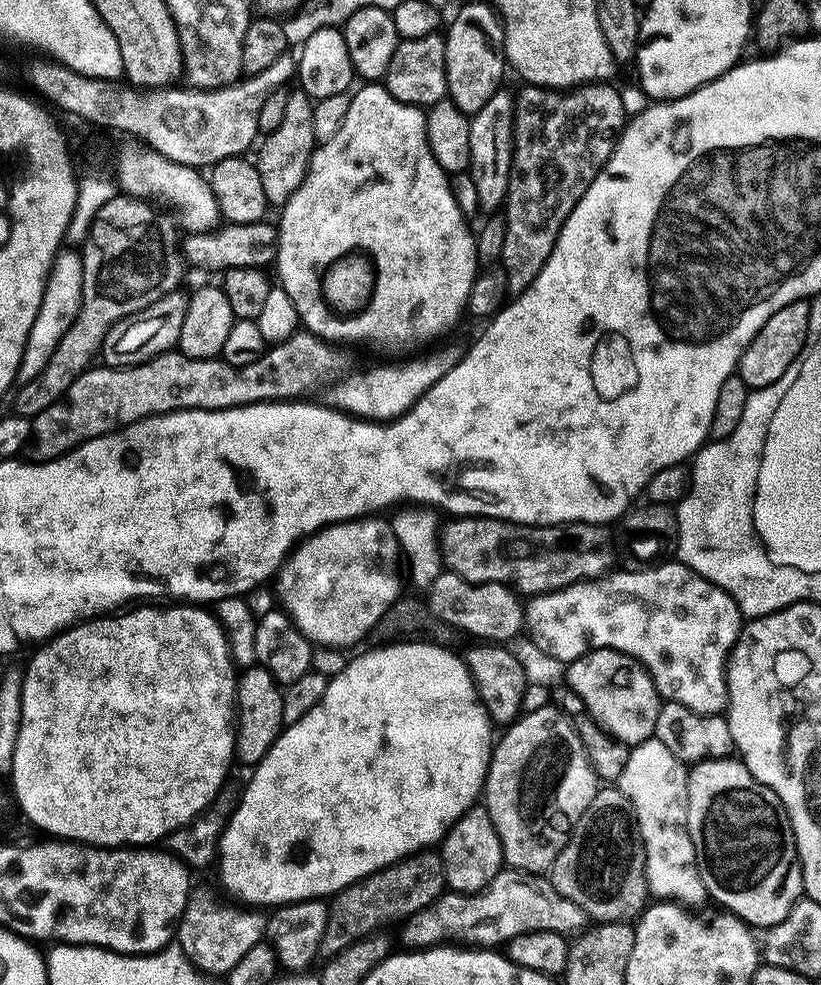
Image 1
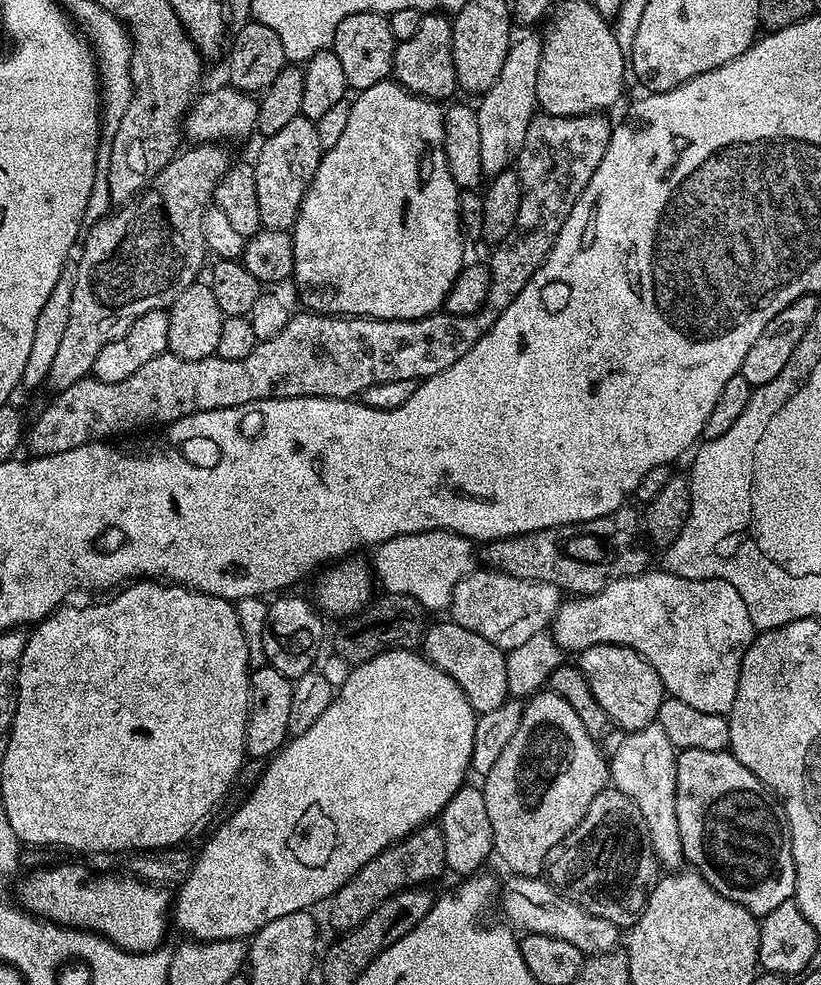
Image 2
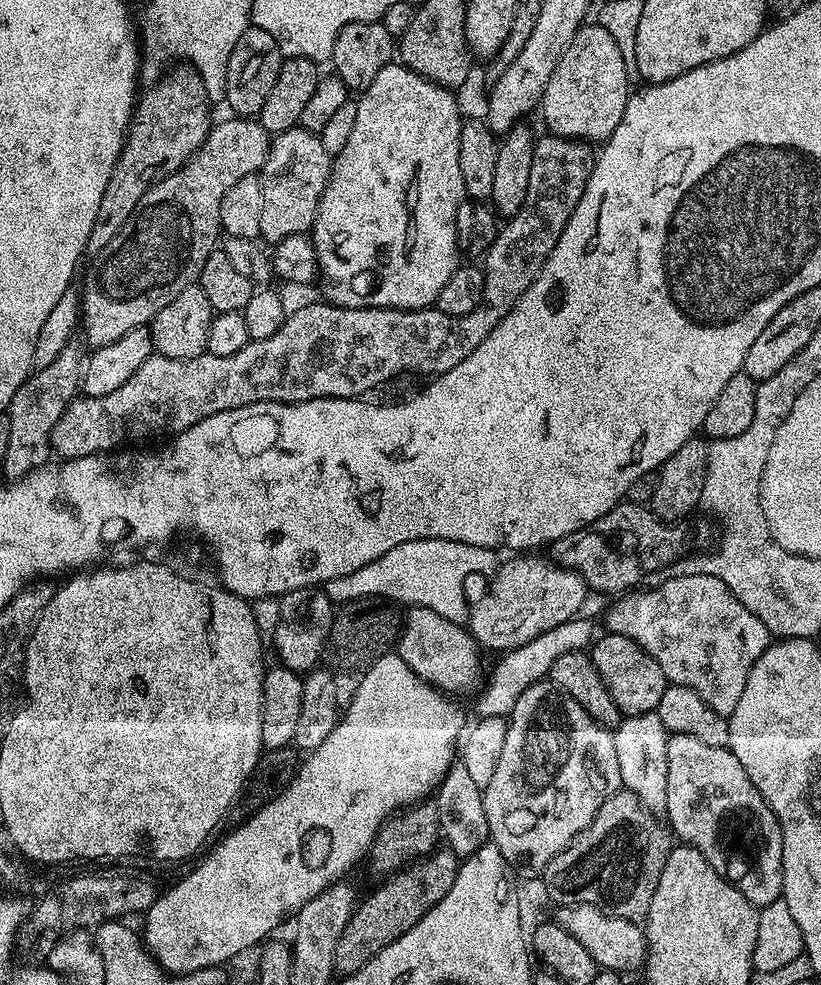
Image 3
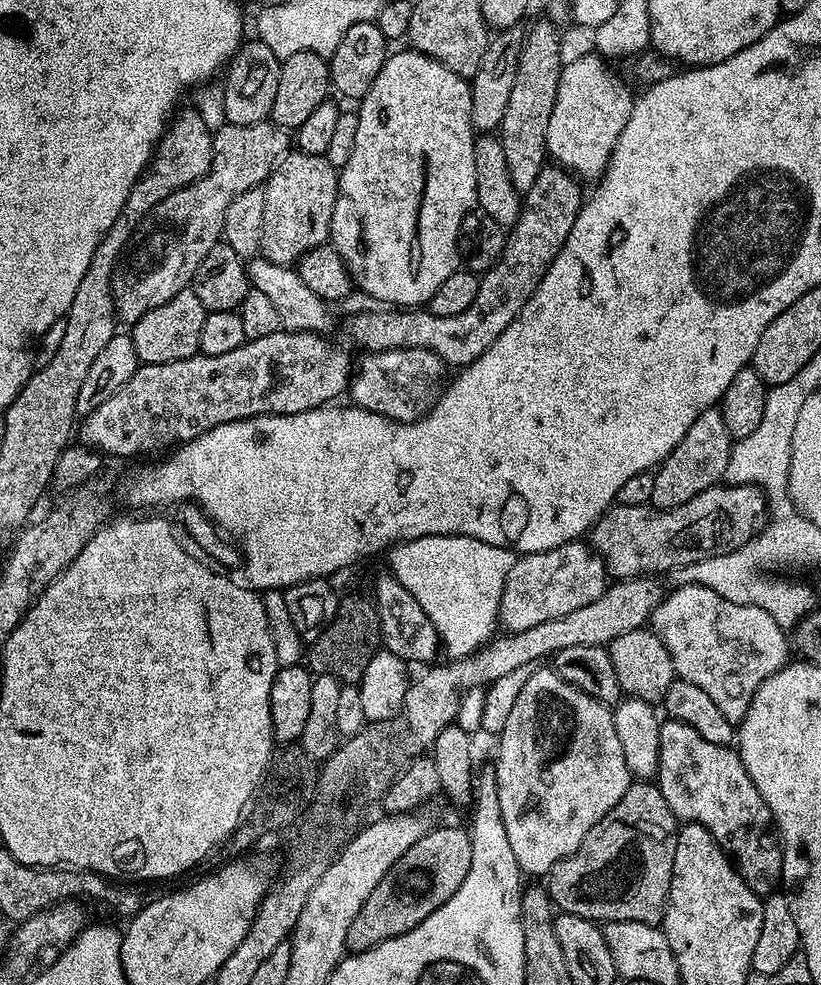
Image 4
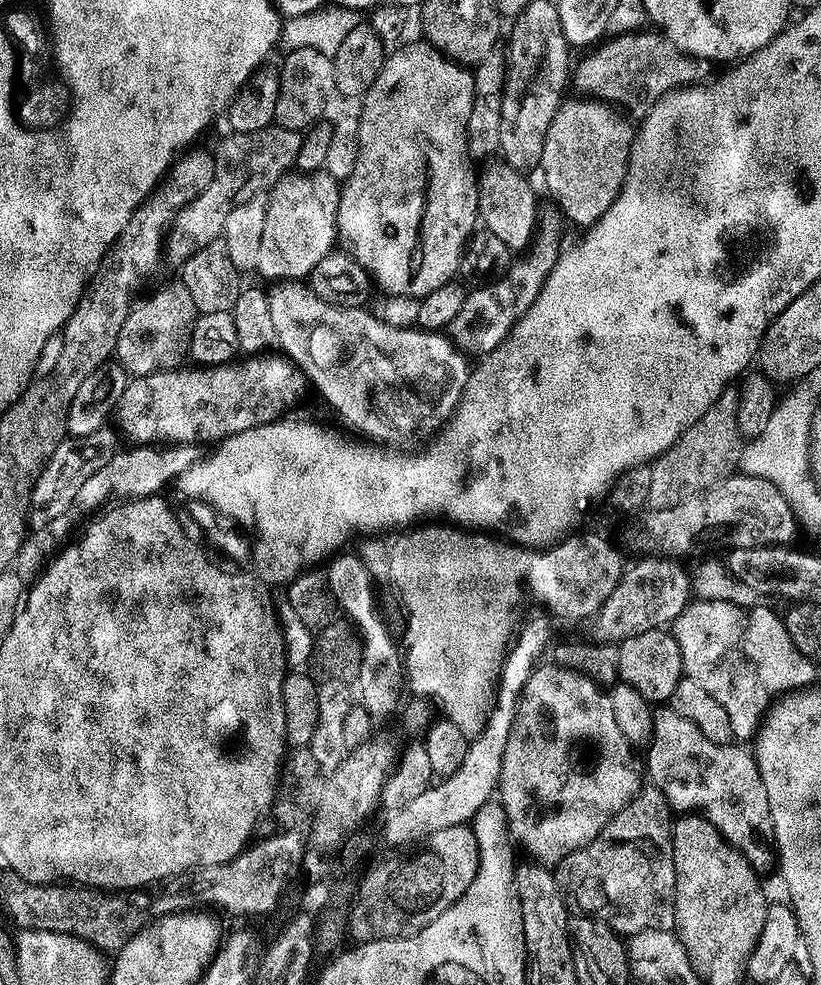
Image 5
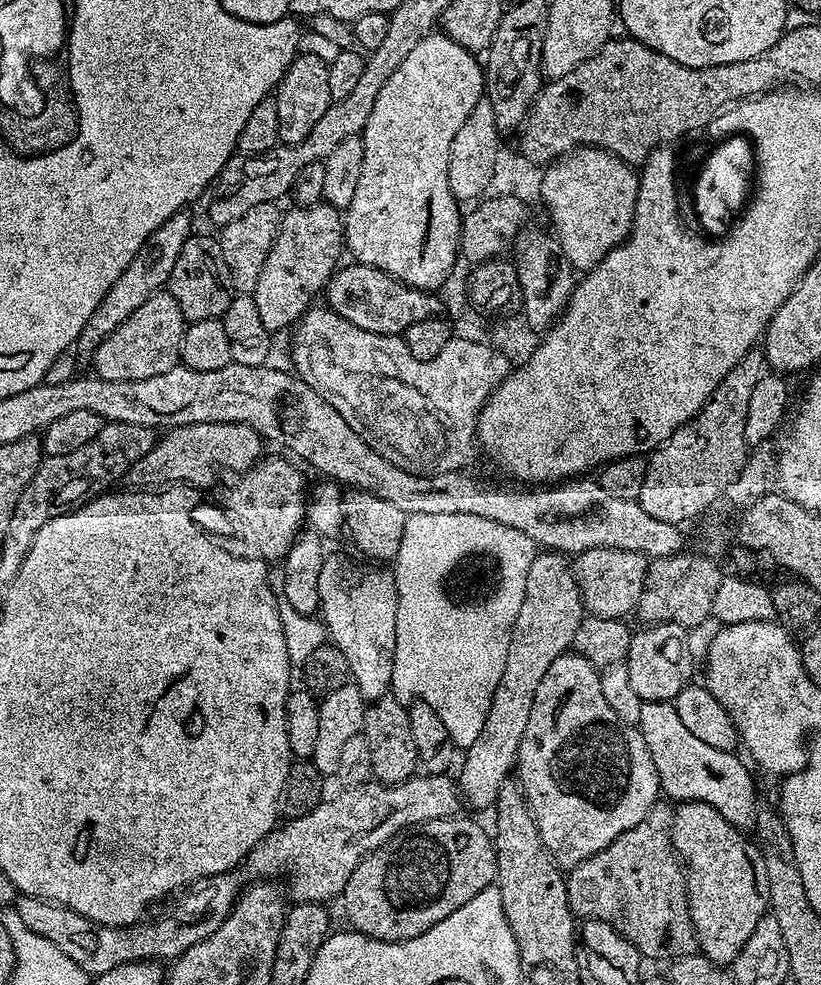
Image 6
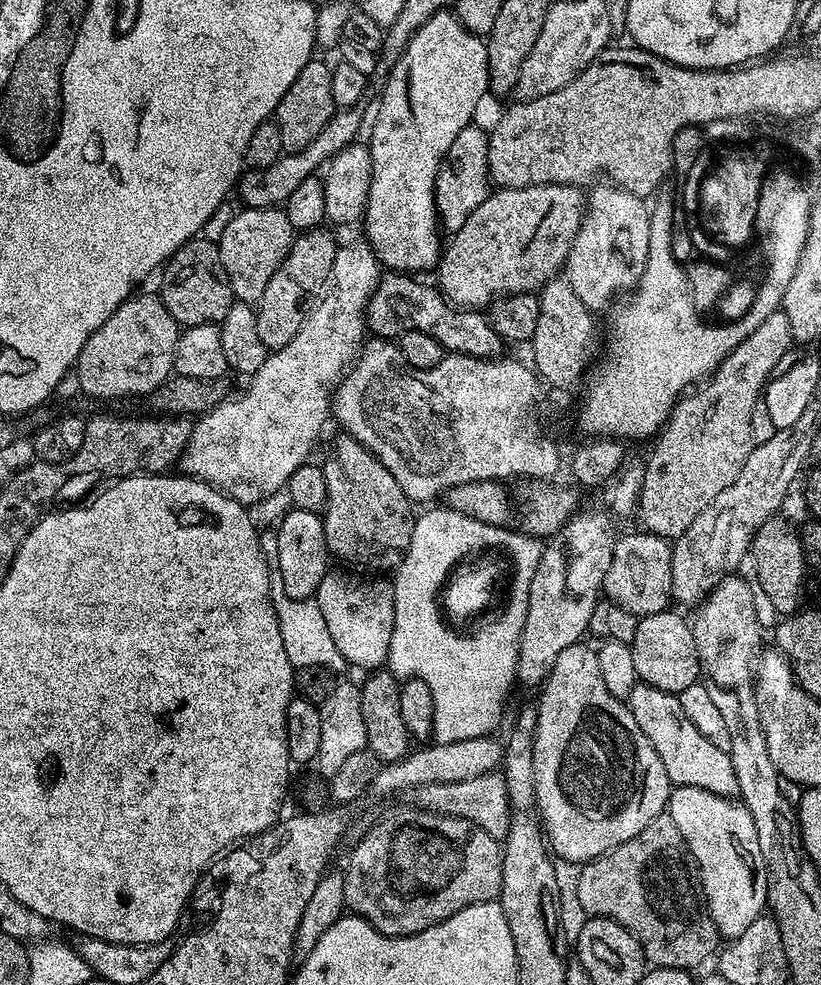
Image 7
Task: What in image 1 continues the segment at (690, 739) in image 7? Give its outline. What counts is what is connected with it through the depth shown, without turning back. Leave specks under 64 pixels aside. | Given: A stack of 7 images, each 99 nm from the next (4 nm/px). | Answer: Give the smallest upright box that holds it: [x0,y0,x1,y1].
[686,760,804,930]

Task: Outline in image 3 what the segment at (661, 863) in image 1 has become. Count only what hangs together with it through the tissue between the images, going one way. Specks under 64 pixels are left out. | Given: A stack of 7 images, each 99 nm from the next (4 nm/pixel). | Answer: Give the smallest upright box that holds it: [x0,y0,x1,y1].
[612,711,669,814]

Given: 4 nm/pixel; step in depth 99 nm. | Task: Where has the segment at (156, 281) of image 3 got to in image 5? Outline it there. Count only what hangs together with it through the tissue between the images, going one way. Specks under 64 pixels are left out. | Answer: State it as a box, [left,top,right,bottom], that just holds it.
[166,130,304,266]

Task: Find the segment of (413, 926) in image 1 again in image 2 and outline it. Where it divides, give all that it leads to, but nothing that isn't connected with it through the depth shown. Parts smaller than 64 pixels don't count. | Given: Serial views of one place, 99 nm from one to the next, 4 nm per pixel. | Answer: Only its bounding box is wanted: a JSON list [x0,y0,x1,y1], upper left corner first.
[498,874,622,957]

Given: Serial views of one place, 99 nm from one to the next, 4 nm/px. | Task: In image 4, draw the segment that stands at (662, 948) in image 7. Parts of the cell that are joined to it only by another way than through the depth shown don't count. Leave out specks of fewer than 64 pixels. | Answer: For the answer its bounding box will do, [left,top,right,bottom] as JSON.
[546,782,678,925]

